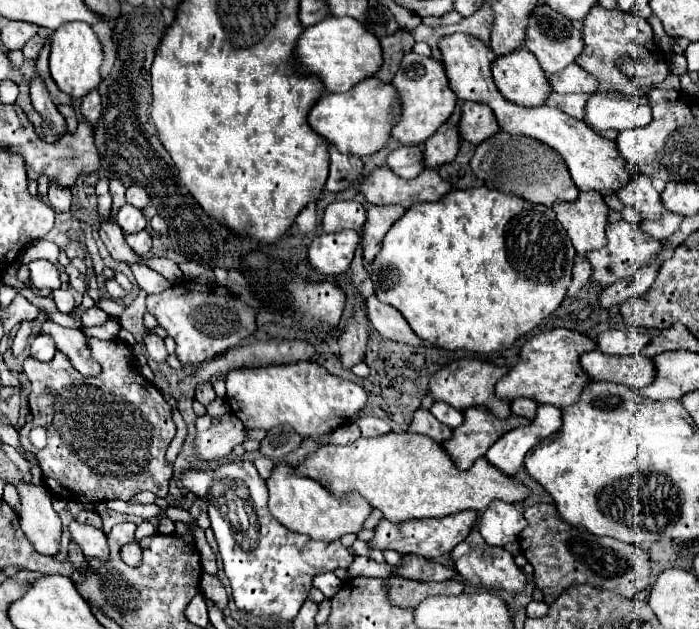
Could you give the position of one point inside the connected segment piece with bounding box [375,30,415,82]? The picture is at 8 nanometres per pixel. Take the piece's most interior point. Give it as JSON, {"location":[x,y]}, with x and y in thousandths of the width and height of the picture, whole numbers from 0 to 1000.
{"location":[565,73]}

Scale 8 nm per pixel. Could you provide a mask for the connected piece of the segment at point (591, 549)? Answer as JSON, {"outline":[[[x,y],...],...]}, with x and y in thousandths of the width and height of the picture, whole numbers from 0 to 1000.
{"outline":[[[765,801],[751,811],[751,824],[757,836],[742,852],[745,878],[765,903],[765,928],[777,938],[777,954],[783,960],[788,960],[803,944],[803,938],[820,928],[845,928],[854,935],[880,938],[894,951],[906,951],[914,938],[926,935],[931,893],[920,871],[814,836],[797,817],[791,801]]]}

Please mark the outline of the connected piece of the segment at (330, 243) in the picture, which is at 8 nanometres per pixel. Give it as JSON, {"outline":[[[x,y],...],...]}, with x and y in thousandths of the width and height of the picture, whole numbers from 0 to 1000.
{"outline":[[[488,366],[482,372],[456,372],[442,391],[442,417],[468,439],[482,439],[499,429],[505,404],[514,391],[508,366]]]}

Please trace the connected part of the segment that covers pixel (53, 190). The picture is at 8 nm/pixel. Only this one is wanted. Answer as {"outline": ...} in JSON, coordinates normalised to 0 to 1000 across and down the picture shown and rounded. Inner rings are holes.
{"outline":[[[76,289],[70,293],[70,308],[67,308],[67,318],[70,324],[79,331],[79,334],[87,334],[87,337],[96,337],[102,331],[102,302],[99,299],[87,299],[87,296],[76,296]]]}

